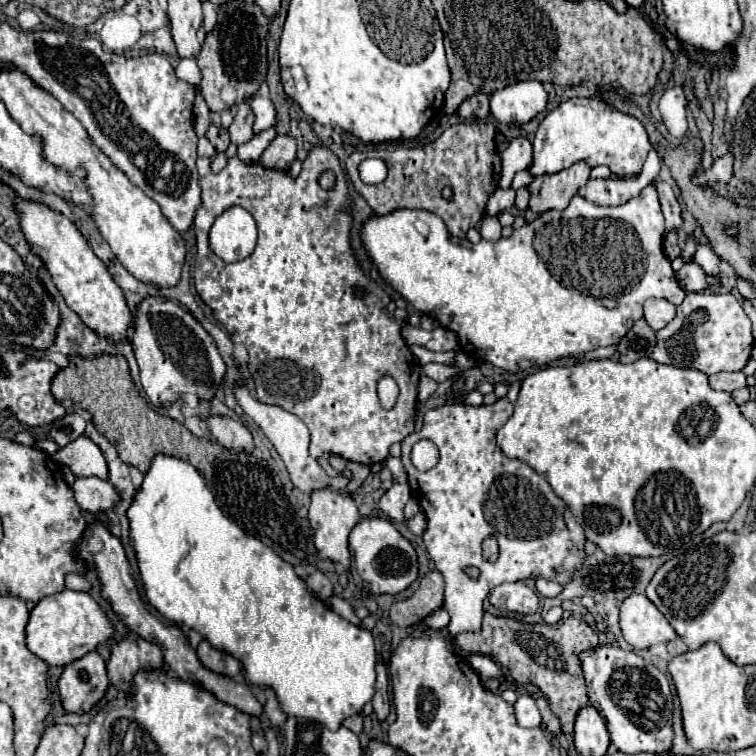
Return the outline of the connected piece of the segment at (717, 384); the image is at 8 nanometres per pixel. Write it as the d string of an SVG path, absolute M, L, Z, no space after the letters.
M738 371L738 373L716 373L710 377L710 385L716 391L732 393L740 387L746 387L746 375L742 371Z

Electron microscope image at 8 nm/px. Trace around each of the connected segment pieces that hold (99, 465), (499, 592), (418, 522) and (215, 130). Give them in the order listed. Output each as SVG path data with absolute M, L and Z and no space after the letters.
M84 435L72 441L70 445L62 447L54 455L54 459L66 465L76 477L108 479L108 465L106 465L102 451Z
M524 581L496 585L488 595L492 607L522 615L532 615L538 611L538 595Z
M418 513L416 517L412 517L412 519L406 521L406 527L408 527L414 535L422 535L424 529L426 529L426 517L424 517L422 513Z
M210 123L208 131L206 131L206 139L216 147L216 151L226 151L230 145L230 135L224 127L216 127L214 123Z

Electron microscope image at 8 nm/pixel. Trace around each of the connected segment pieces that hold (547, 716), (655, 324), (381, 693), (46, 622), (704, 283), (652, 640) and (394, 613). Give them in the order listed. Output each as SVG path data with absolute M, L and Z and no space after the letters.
M538 697L538 699L536 699L536 705L538 705L540 713L542 713L542 721L544 721L546 729L552 731L552 733L560 733L560 721L558 721L558 717L550 711L548 701L546 701L544 697Z
M648 299L644 303L644 319L654 331L666 327L674 319L674 313L676 307L666 299Z
M378 663L376 667L378 671L378 679L376 679L376 695L372 699L374 705L374 713L378 717L378 721L386 721L388 713L390 713L390 697L388 697L388 673L386 667L382 663Z
M66 589L52 597L44 597L40 603L34 605L26 627L26 645L44 663L64 667L96 651L98 645L110 641L114 633L116 629L112 621L88 593Z
M688 263L684 265L678 273L678 283L682 289L686 289L686 293L698 293L710 287L722 287L722 281L714 275L708 275L700 265L696 263Z
M646 595L626 597L620 607L620 629L634 649L648 649L656 643L676 639L676 631Z
M438 571L424 575L420 589L406 601L398 601L390 607L390 619L396 625L408 627L426 619L444 603L444 579Z

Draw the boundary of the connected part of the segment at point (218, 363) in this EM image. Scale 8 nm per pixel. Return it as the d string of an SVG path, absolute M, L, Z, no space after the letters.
M146 297L134 319L136 333L132 347L140 367L140 381L148 401L154 407L170 407L186 393L202 401L216 397L216 391L226 379L226 363L206 329L180 303L162 301L162 297Z

